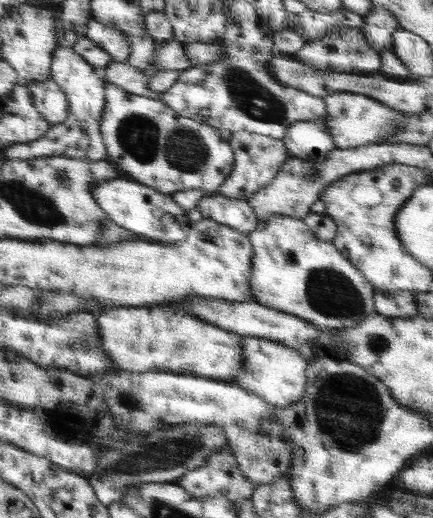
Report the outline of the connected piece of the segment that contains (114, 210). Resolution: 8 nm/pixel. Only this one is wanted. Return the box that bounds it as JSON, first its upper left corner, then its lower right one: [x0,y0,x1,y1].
[91,177,192,244]

